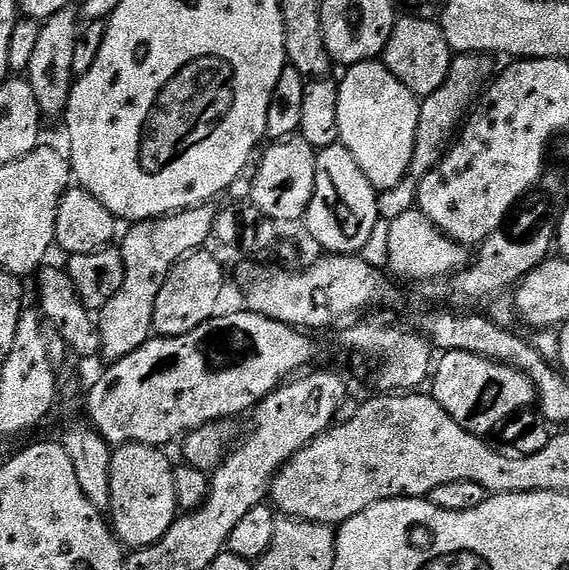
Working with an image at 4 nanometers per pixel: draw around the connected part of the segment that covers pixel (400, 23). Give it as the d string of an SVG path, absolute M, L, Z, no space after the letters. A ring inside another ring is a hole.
M405 16L396 19L381 62L413 95L422 98L433 94L433 90L437 90L437 86L445 82L452 59L453 53L449 42L445 42L443 29L436 21Z

